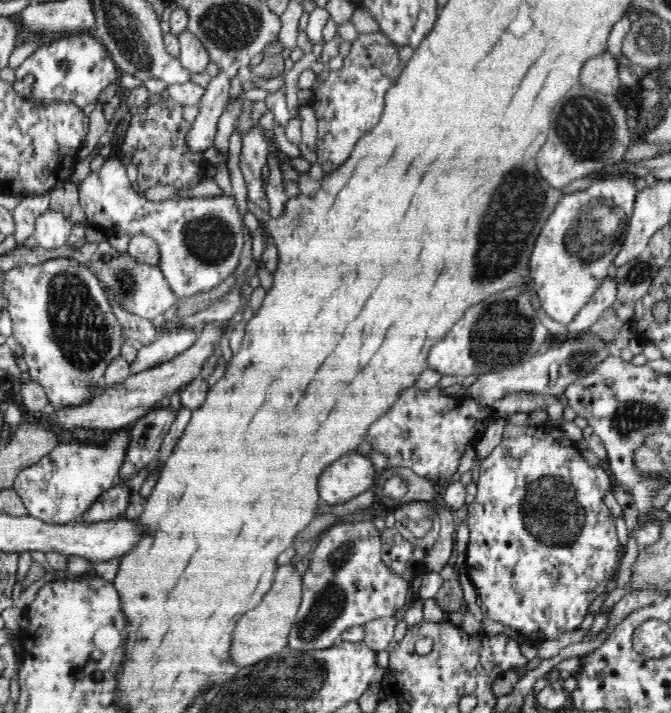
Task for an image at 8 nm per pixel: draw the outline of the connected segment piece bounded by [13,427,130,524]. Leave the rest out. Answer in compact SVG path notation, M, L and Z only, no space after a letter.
M117 429L102 444L84 440L60 443L36 464L21 470L13 482L13 489L23 500L28 515L47 524L78 522L94 501L116 484L130 444L128 429Z

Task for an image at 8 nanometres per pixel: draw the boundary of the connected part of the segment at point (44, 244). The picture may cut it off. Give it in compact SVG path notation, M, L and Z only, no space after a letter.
M49 210L36 218L32 236L38 243L38 249L46 250L50 254L69 243L72 227L72 222L61 212Z

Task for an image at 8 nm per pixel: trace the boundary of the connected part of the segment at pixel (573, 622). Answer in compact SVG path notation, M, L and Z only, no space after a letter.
M508 423L501 443L482 460L479 473L477 494L473 502L468 505L469 543L465 551L464 566L474 588L478 590L482 604L486 607L486 616L510 628L516 628L517 632L523 635L524 641L531 642L535 646L542 644L545 640L554 640L563 632L576 630L580 622L584 620L588 606L605 590L611 571L618 561L616 556L618 556L620 542L616 531L616 519L604 503L604 495L612 489L610 478L602 467L590 466L590 463L586 462L576 442L566 436L560 426L550 424L515 426Z

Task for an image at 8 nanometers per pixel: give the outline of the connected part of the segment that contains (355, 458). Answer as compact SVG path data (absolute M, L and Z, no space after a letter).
M352 452L341 456L320 476L318 496L328 504L344 504L374 485L378 470L368 455Z

